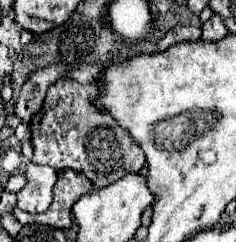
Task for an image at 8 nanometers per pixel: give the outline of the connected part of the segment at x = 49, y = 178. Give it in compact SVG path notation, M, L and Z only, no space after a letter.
M30 140L21 143L21 155L25 160L28 185L18 193L18 207L32 215L44 213L52 203L52 187L56 183L56 171L52 167L32 163L33 146Z

